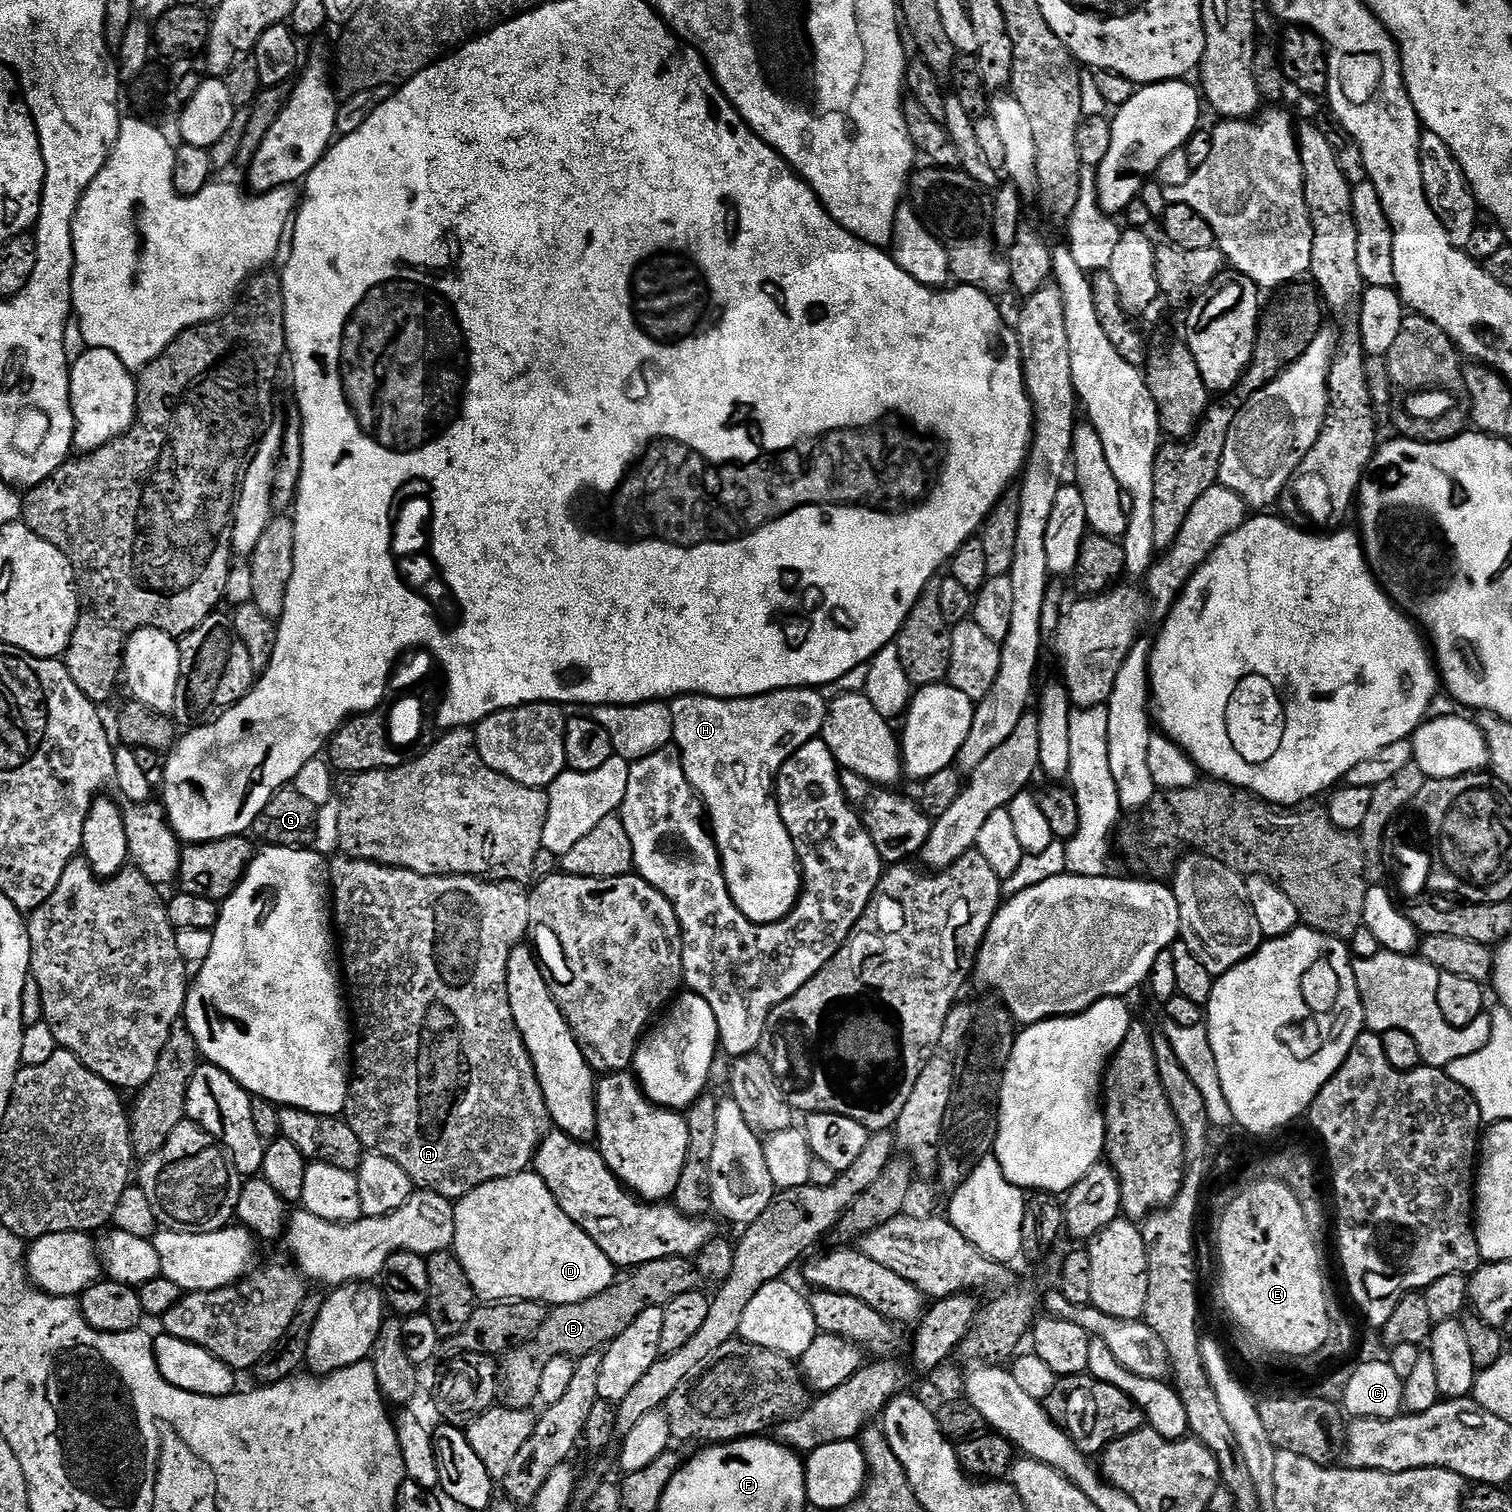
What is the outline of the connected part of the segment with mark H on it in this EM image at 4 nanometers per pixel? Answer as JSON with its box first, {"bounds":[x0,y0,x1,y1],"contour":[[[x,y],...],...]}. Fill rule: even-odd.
{"bounds":[671,687,828,924],"contour":[[[815,687],[807,688],[779,688],[776,692],[764,692],[760,696],[742,696],[739,698],[725,698],[723,696],[677,696],[671,701],[672,717],[674,718],[674,734],[672,735],[674,746],[680,751],[680,761],[684,767],[686,778],[692,789],[700,797],[703,807],[706,809],[707,819],[710,821],[710,831],[716,841],[716,849],[720,852],[720,865],[726,878],[728,893],[738,910],[752,924],[779,924],[792,913],[796,907],[802,891],[802,869],[800,857],[796,855],[796,844],[790,838],[790,834],[784,825],[784,814],[781,805],[776,799],[774,791],[776,787],[776,775],[780,767],[806,742],[817,739],[824,731],[824,719],[828,713],[828,704],[819,696]]]}

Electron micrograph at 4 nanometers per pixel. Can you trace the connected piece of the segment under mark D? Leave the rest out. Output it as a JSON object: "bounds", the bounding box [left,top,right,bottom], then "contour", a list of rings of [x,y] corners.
{"bounds":[451,1170,617,1306],"contour":[[[535,1170],[519,1172],[506,1178],[498,1178],[470,1190],[462,1199],[455,1201],[456,1209],[454,1210],[454,1242],[451,1251],[462,1262],[462,1270],[466,1270],[466,1278],[470,1278],[470,1286],[474,1286],[477,1297],[484,1302],[503,1302],[506,1300],[539,1300],[541,1304],[555,1306],[558,1304],[581,1304],[586,1298],[594,1298],[594,1294],[602,1294],[612,1285],[616,1279],[617,1269],[602,1254],[600,1247],[589,1238],[584,1231],[566,1214],[557,1203],[557,1200],[547,1188],[546,1183],[537,1174]]]}

